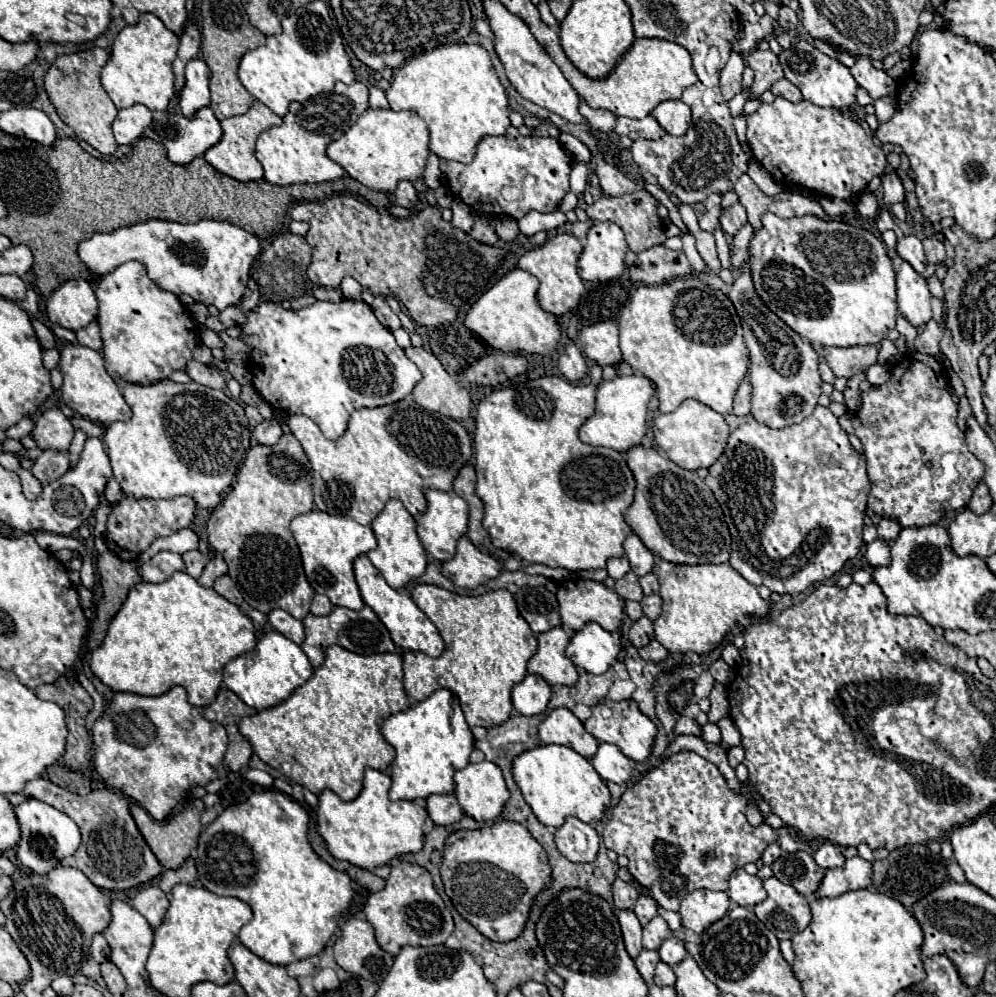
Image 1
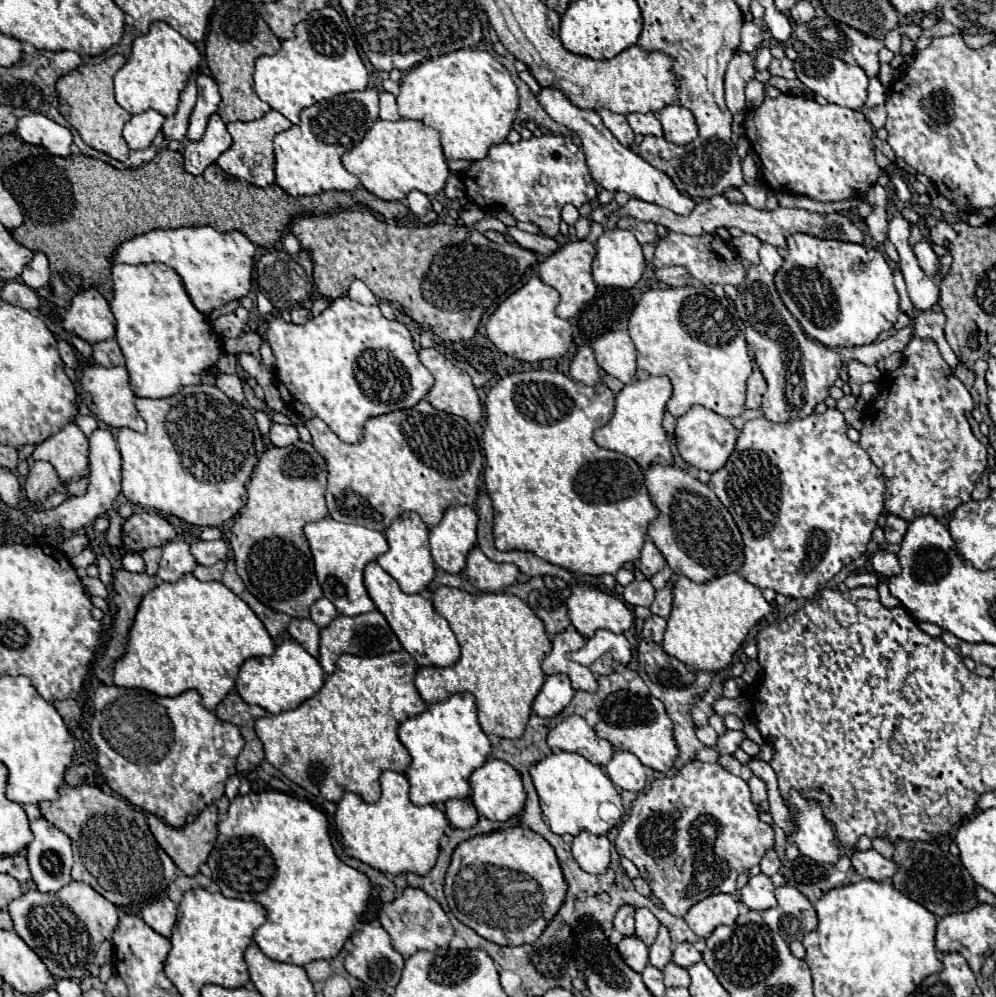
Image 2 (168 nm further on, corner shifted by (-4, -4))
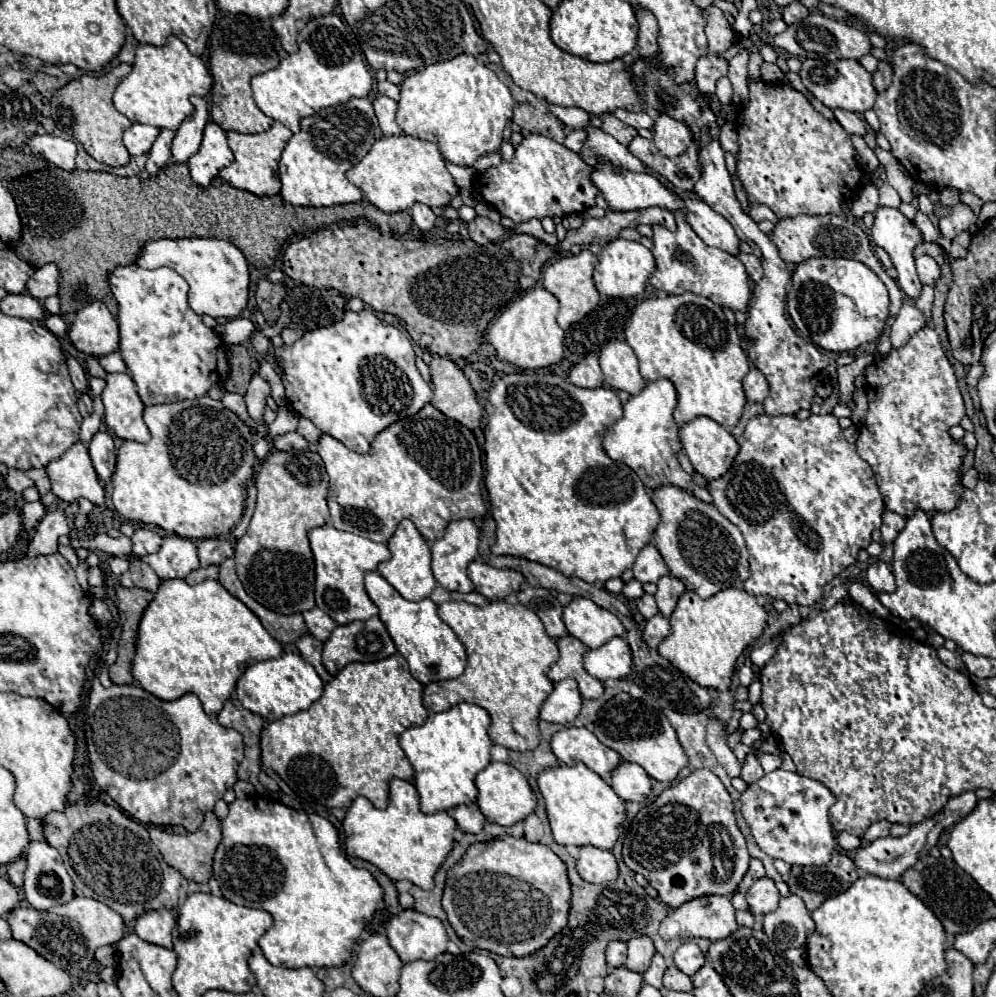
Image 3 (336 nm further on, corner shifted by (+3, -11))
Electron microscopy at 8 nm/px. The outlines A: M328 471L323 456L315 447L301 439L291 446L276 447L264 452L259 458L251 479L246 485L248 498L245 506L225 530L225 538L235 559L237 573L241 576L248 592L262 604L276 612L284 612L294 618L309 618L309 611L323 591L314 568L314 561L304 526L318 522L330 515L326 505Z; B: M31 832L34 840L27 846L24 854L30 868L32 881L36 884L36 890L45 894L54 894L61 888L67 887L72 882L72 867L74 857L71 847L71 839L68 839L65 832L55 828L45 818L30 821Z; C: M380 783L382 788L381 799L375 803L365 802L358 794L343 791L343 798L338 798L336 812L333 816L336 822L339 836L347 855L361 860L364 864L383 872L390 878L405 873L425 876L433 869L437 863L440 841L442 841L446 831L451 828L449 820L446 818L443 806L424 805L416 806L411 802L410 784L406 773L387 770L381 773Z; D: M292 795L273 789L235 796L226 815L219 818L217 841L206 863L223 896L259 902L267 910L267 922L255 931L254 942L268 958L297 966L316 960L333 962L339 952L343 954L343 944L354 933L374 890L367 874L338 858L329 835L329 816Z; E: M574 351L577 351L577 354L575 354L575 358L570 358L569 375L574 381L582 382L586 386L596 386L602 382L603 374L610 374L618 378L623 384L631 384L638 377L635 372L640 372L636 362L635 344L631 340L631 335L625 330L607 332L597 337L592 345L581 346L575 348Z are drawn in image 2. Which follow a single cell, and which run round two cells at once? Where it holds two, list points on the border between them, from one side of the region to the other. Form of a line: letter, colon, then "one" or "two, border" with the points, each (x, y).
A: one
B: one
C: one
D: one
E: two, border (592, 345), (595, 359), (603, 373)

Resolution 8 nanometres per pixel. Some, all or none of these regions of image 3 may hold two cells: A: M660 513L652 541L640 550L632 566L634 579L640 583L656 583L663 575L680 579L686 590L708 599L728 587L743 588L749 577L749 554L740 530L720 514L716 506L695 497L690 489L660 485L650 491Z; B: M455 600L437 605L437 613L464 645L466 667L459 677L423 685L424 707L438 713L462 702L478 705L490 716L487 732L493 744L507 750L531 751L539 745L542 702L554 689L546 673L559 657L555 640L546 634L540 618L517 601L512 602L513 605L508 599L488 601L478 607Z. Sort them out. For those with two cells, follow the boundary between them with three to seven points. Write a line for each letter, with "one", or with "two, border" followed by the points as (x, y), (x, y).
A: two, border (652, 541), (652, 544), (665, 562), (669, 574)
B: one

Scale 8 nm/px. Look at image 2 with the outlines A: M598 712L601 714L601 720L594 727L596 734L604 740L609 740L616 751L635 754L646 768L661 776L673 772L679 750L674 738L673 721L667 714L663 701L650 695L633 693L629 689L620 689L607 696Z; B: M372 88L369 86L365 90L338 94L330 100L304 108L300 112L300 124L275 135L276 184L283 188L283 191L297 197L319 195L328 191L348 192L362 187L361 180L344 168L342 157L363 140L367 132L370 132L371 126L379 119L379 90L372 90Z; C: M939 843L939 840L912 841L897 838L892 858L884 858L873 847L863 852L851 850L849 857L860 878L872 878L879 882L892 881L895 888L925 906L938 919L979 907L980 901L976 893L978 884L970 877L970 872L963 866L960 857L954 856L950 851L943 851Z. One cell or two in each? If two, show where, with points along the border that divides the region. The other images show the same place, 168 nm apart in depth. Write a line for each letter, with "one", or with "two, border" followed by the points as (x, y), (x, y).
A: one
B: one
C: two, border (893, 856), (898, 863), (898, 868), (892, 875), (892, 880)

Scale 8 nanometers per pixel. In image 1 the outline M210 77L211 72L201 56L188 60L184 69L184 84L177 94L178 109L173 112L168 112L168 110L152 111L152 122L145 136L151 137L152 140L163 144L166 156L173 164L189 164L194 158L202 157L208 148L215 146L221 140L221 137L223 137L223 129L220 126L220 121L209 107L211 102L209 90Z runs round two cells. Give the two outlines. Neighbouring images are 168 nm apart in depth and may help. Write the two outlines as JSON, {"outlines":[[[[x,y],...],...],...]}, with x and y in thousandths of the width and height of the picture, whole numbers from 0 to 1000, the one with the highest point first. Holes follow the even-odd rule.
{"outlines":[[[[202,56],[189,60],[185,69],[185,84],[178,94],[178,108],[192,117],[197,110],[210,107],[212,72]]],[[[206,106],[197,110],[192,117],[186,116],[180,109],[174,112],[153,111],[153,122],[146,136],[164,144],[167,156],[174,164],[190,164],[195,158],[203,157],[209,148],[222,140],[224,129],[214,110]]]]}

